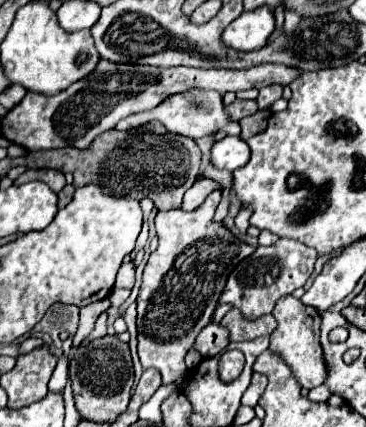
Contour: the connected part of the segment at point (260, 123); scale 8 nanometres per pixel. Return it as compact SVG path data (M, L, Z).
M258 110L256 114L250 114L246 118L240 120L240 126L242 126L242 134L240 138L242 140L248 140L252 134L258 134L266 128L266 122L270 118L270 112L268 110Z

